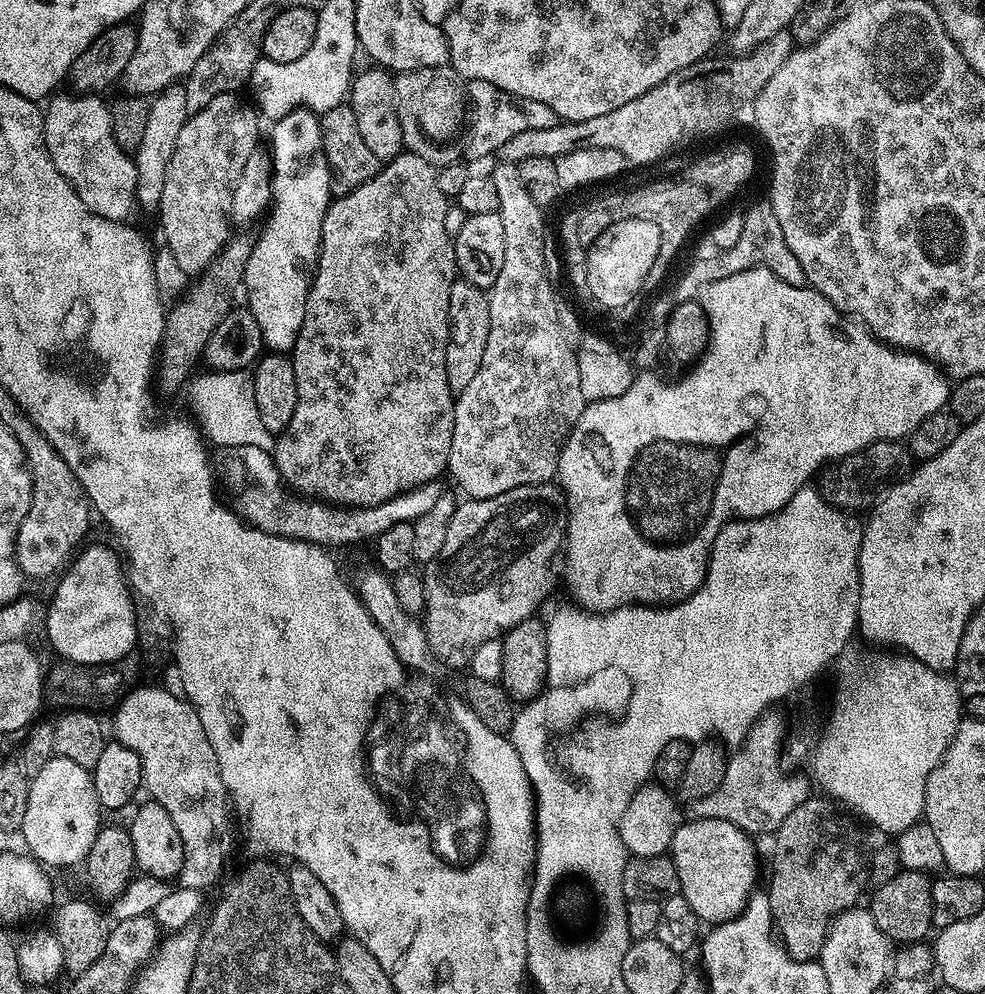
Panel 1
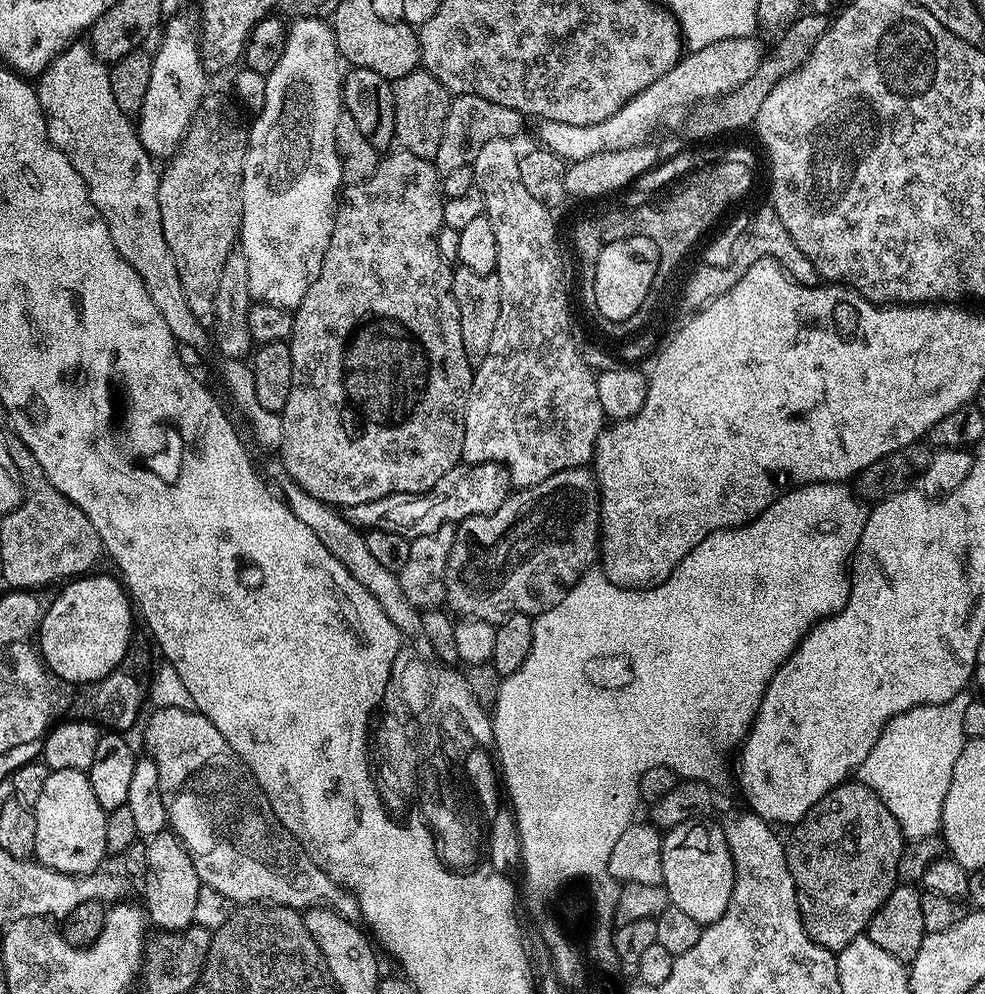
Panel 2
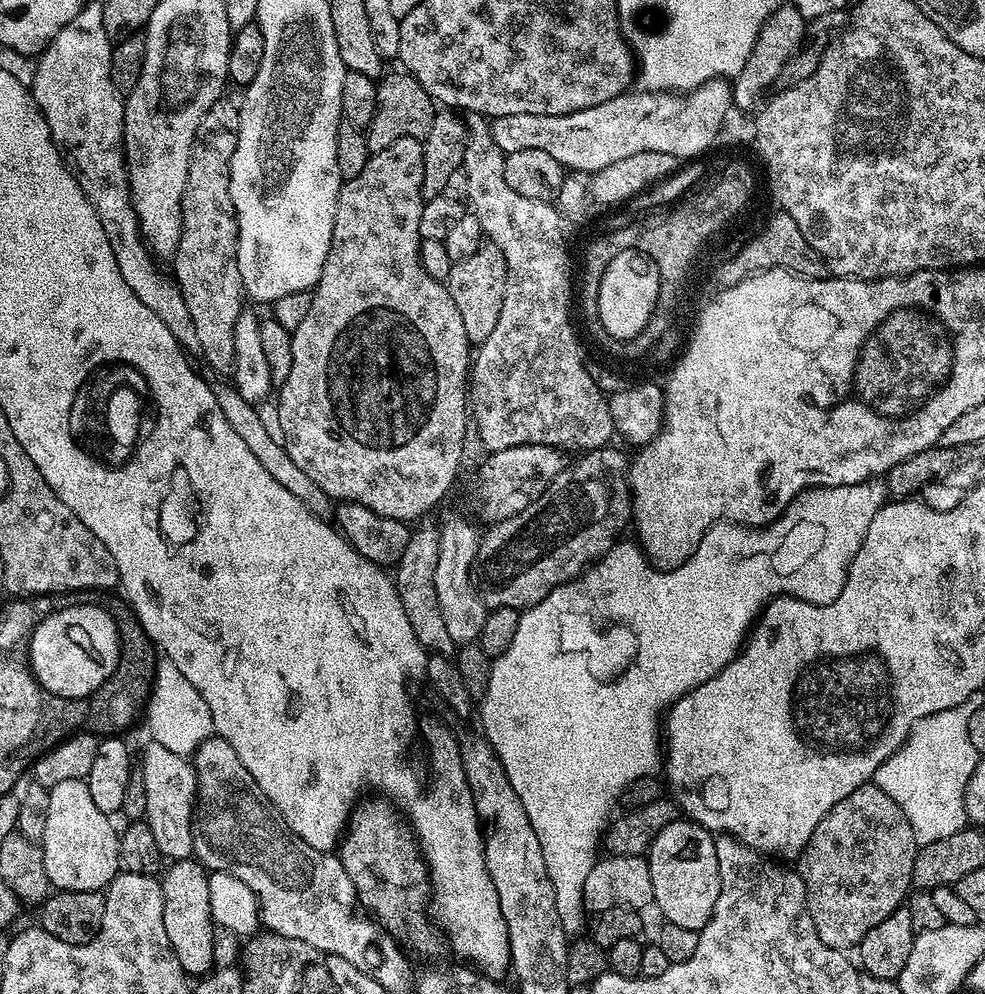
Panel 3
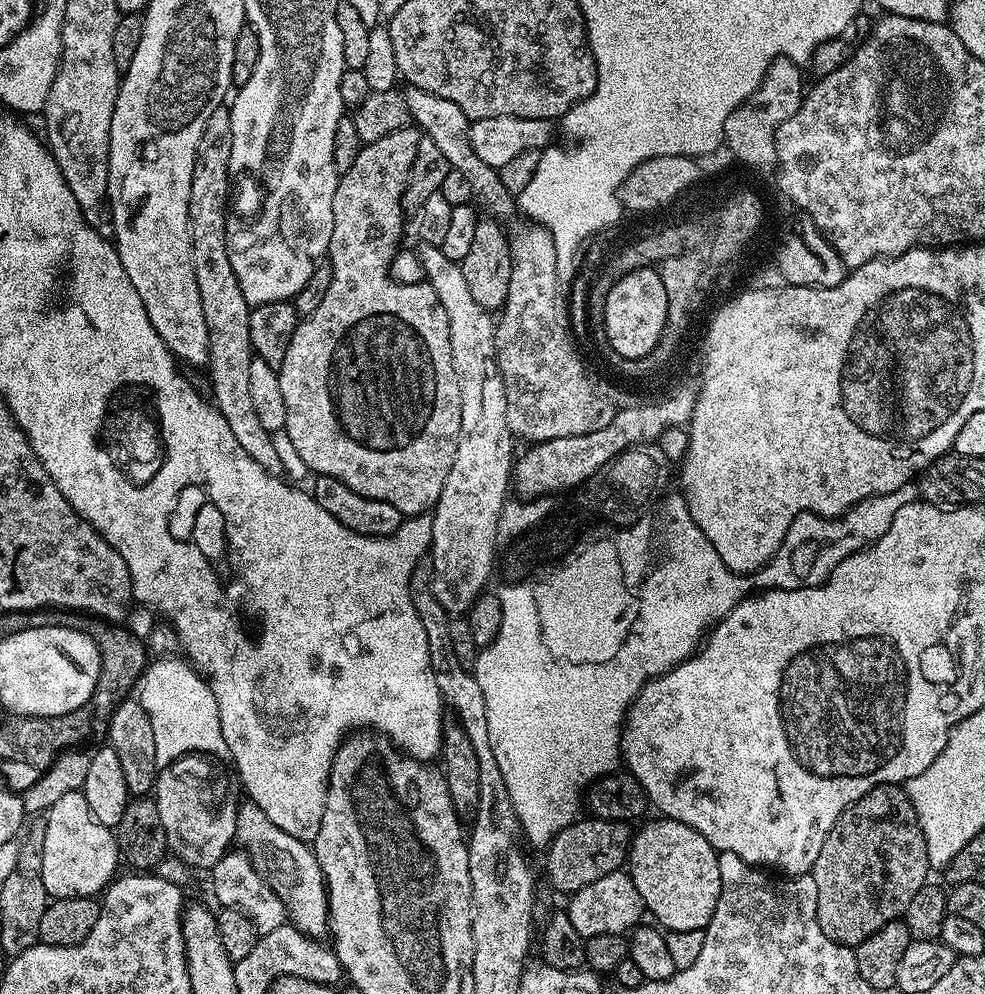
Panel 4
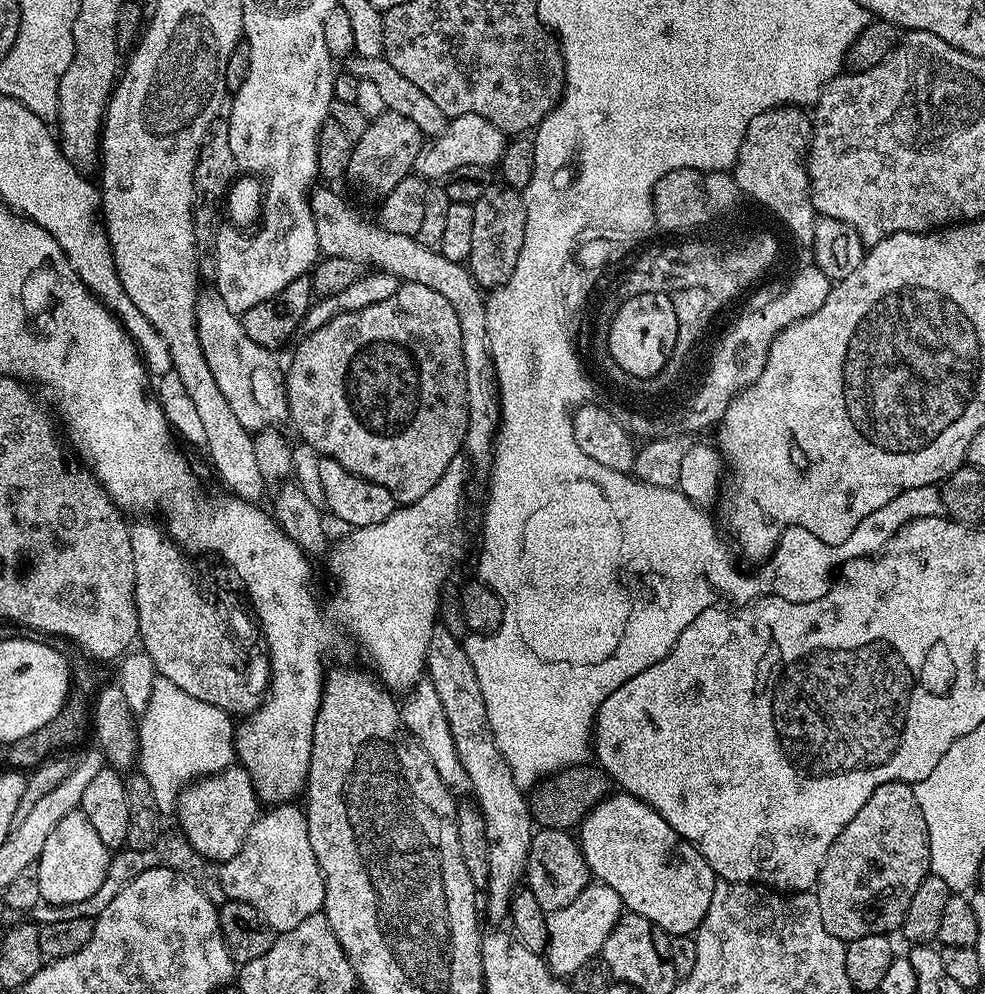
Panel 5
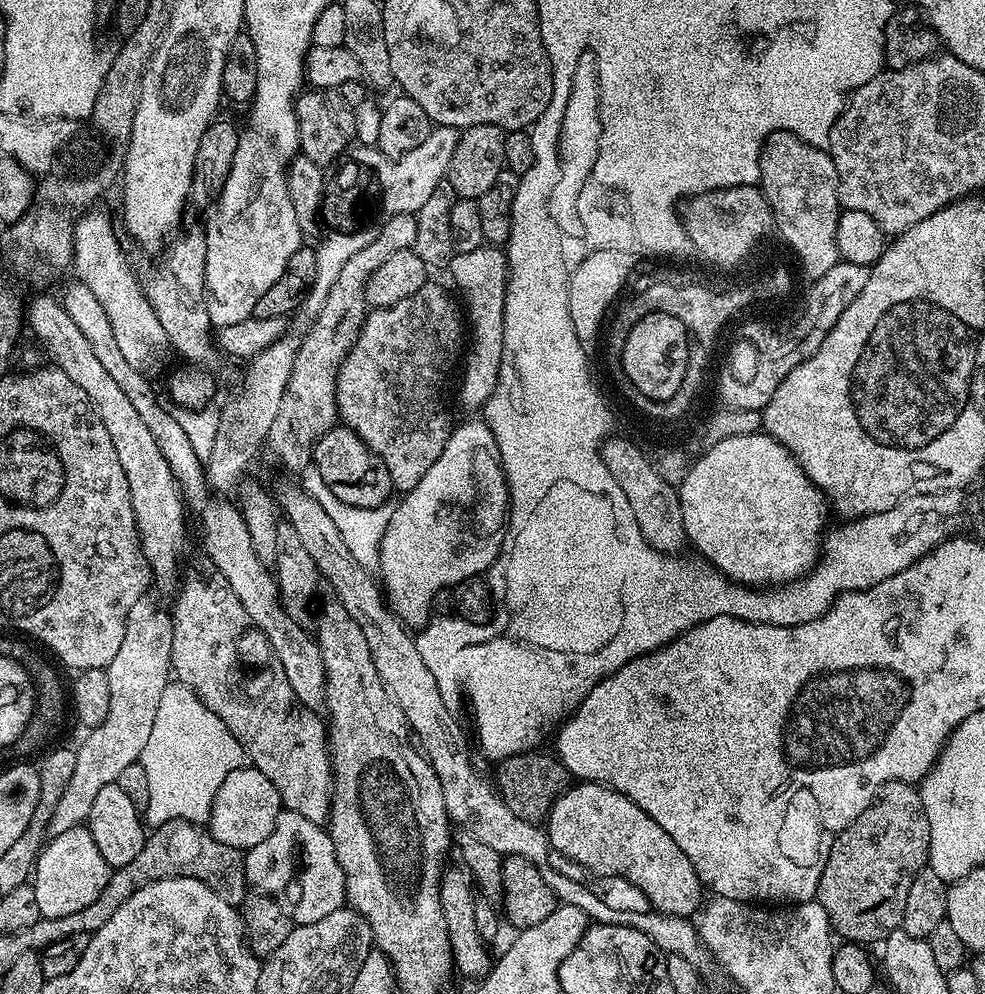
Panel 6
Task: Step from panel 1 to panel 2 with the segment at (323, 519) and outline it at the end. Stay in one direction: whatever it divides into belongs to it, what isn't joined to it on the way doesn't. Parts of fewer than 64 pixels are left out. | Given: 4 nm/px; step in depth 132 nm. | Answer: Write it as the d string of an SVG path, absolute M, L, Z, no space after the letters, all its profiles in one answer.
M455 464L430 490L425 492L389 492L374 502L347 505L346 515L354 527L373 532L386 530L390 534L405 536L414 541L419 536L432 534L445 526L455 526L460 521L493 512L510 495L510 481L498 464Z

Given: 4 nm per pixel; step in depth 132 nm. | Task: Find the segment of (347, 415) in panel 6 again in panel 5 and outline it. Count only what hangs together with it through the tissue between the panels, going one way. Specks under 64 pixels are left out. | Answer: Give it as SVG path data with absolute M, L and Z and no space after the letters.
M411 282L400 286L397 293L386 301L366 306L358 312L340 313L332 321L326 322L320 329L307 333L305 340L296 348L292 361L286 364L286 383L288 385L288 415L290 424L296 427L299 439L309 444L321 457L342 462L346 470L374 482L378 486L386 486L395 498L397 505L403 506L418 502L422 494L434 490L434 482L446 474L450 462L461 455L464 448L464 435L468 429L468 399L466 398L466 362L462 358L462 326L458 326L458 314L454 314L454 306L438 294L438 290L430 290L430 286Z

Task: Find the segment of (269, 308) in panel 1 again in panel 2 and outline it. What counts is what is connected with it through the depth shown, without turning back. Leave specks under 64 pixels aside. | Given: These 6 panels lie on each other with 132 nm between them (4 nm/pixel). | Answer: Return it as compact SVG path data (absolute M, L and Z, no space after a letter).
M302 16L293 21L284 33L282 56L274 70L266 74L264 105L248 128L248 149L240 179L242 218L238 241L238 251L246 258L246 278L253 301L289 310L298 307L318 278L336 225L338 197L344 184L334 146L334 126L342 111L342 67L336 39L323 19Z

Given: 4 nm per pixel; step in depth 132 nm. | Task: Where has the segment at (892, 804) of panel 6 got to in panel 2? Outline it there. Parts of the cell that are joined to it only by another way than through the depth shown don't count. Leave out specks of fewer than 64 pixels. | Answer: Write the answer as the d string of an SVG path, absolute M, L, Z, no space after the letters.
M859 782L839 784L800 819L786 836L784 853L796 887L796 901L808 937L831 952L839 953L855 936L867 929L870 918L882 906L896 887L896 866L906 843L894 814L872 793L872 789Z

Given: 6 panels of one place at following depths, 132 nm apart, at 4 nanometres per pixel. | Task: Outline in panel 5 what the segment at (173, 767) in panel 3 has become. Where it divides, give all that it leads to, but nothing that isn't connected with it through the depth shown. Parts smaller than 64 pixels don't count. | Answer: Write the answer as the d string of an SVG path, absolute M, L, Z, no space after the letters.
M233 764L213 776L205 776L187 785L176 801L174 816L180 819L179 831L199 856L208 862L223 862L238 854L246 834L250 834L250 826L260 814L258 806L260 799L249 772L243 765Z

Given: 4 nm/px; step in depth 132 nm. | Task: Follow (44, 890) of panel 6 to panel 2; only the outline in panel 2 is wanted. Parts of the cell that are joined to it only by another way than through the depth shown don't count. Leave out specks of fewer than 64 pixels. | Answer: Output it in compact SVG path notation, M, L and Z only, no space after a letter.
M78 770L49 771L47 778L42 782L42 794L38 794L34 805L36 825L34 826L34 856L37 861L52 871L64 875L86 876L101 871L104 856L109 855L106 844L106 813L98 800L93 796L93 790L88 781L87 772Z

